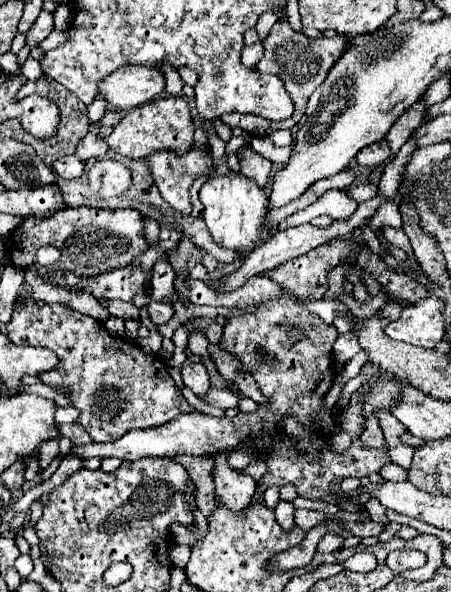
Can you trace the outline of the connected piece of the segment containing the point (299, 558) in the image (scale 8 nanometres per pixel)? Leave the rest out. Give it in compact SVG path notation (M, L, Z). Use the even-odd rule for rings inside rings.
M320 523L320 525L312 527L310 533L306 535L306 539L300 545L296 545L296 547L292 547L288 551L282 551L282 555L276 555L274 563L270 563L270 567L278 567L280 571L306 567L312 561L314 553L316 553L316 545L318 545L320 537L326 535L326 533L328 533L326 523Z

